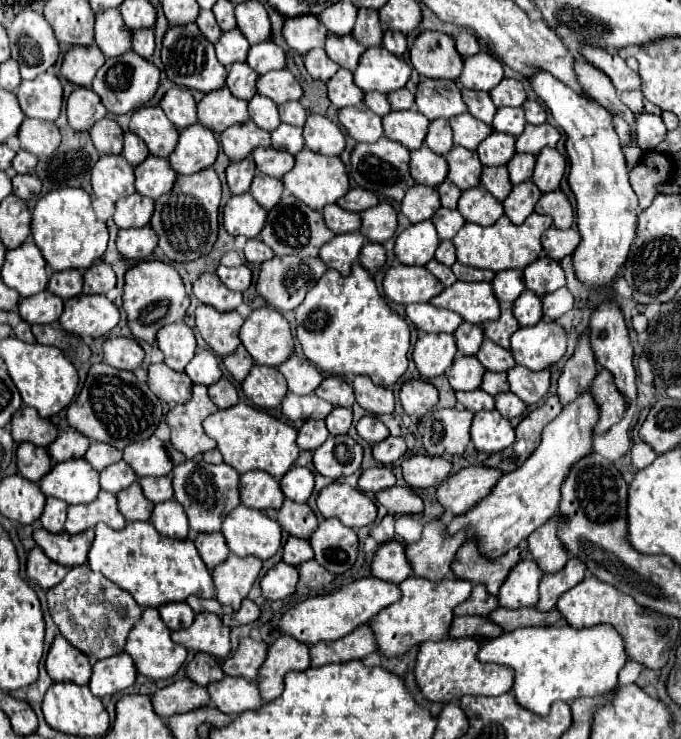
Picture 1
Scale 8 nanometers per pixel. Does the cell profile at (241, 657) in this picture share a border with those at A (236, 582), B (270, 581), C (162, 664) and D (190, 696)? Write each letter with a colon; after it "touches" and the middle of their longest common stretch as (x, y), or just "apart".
A: apart
B: apart
C: apart
D: apart

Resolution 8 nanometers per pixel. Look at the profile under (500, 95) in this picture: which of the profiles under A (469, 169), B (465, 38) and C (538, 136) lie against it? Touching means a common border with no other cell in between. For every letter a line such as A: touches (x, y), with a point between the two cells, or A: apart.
A: apart
B: apart
C: apart

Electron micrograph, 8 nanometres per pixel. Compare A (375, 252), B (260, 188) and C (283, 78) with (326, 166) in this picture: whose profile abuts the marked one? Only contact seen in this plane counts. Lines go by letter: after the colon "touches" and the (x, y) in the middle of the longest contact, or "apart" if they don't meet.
A: apart
B: touches (283, 185)
C: apart

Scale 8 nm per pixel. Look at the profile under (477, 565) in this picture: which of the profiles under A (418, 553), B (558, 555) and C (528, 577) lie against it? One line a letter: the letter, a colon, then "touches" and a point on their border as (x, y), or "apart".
A: touches (454, 555)
B: touches (527, 550)
C: touches (509, 572)

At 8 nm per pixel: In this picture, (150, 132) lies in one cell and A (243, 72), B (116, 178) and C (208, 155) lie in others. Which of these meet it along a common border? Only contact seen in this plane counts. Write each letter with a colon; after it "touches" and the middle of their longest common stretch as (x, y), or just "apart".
A: apart
B: apart
C: touches (176, 145)

